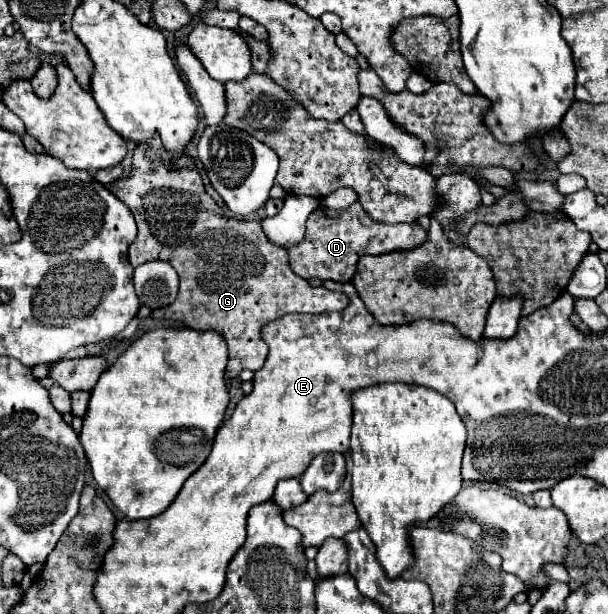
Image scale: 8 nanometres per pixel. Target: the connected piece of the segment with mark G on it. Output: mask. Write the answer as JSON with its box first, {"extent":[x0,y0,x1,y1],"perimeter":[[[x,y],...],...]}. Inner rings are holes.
{"extent":[108,137,348,379],"perimeter":[[[154,137],[148,145],[142,143],[134,149],[132,171],[126,179],[110,183],[108,189],[128,205],[136,223],[138,235],[128,249],[128,261],[132,267],[138,267],[146,261],[168,261],[180,275],[180,293],[178,299],[166,309],[156,309],[154,317],[182,321],[198,331],[216,331],[224,337],[228,345],[228,365],[226,377],[234,379],[242,369],[258,371],[264,365],[268,355],[268,345],[260,337],[260,329],[270,319],[282,317],[286,313],[326,313],[326,311],[342,311],[348,305],[348,297],[344,293],[328,291],[324,287],[312,287],[306,279],[294,275],[288,263],[288,251],[270,243],[256,221],[228,219],[222,215],[222,209],[216,201],[204,191],[202,177],[196,169],[196,163],[182,155],[174,165],[168,159],[162,141]]]}

